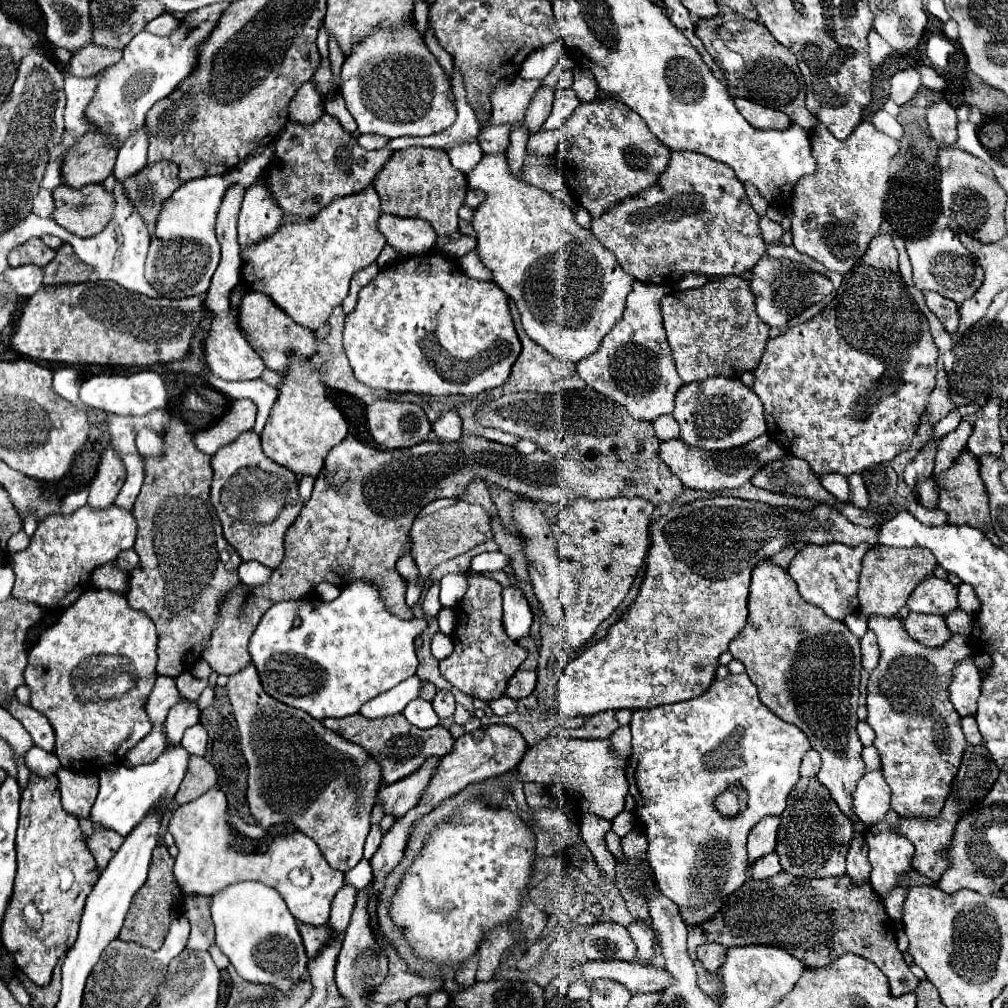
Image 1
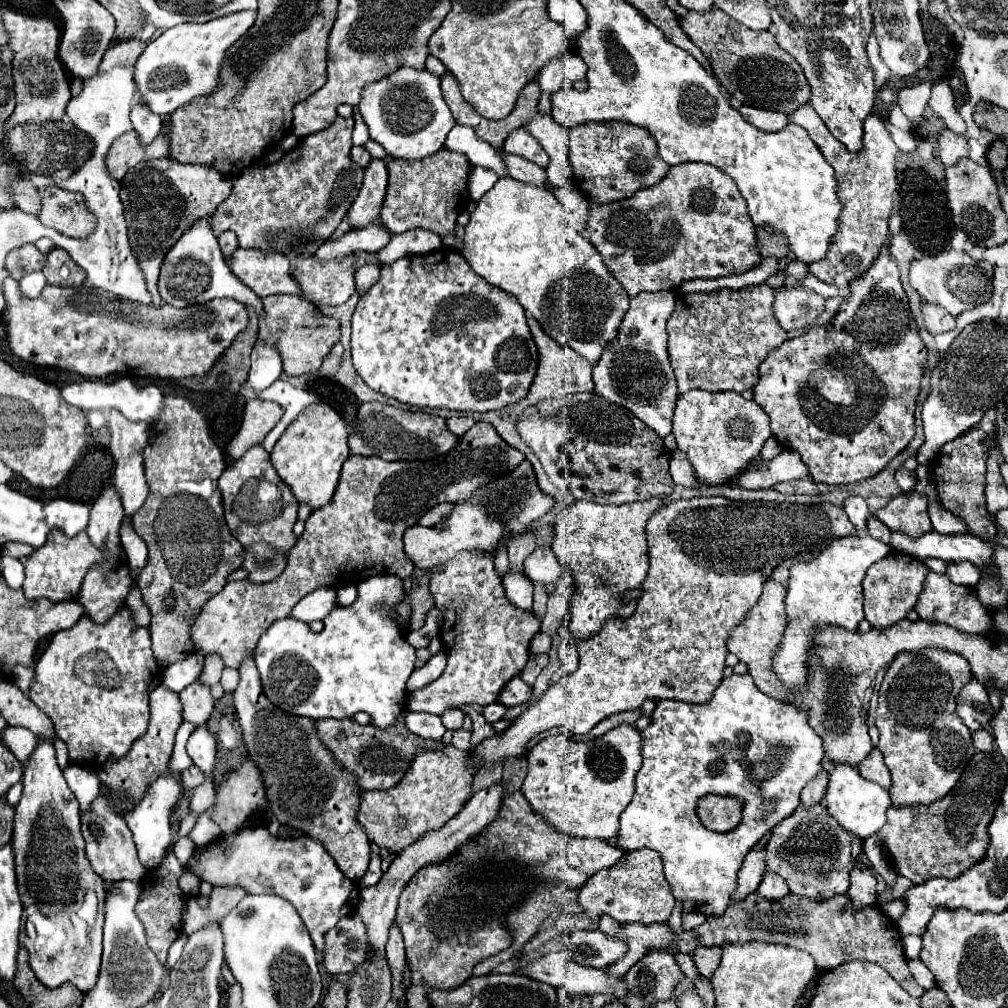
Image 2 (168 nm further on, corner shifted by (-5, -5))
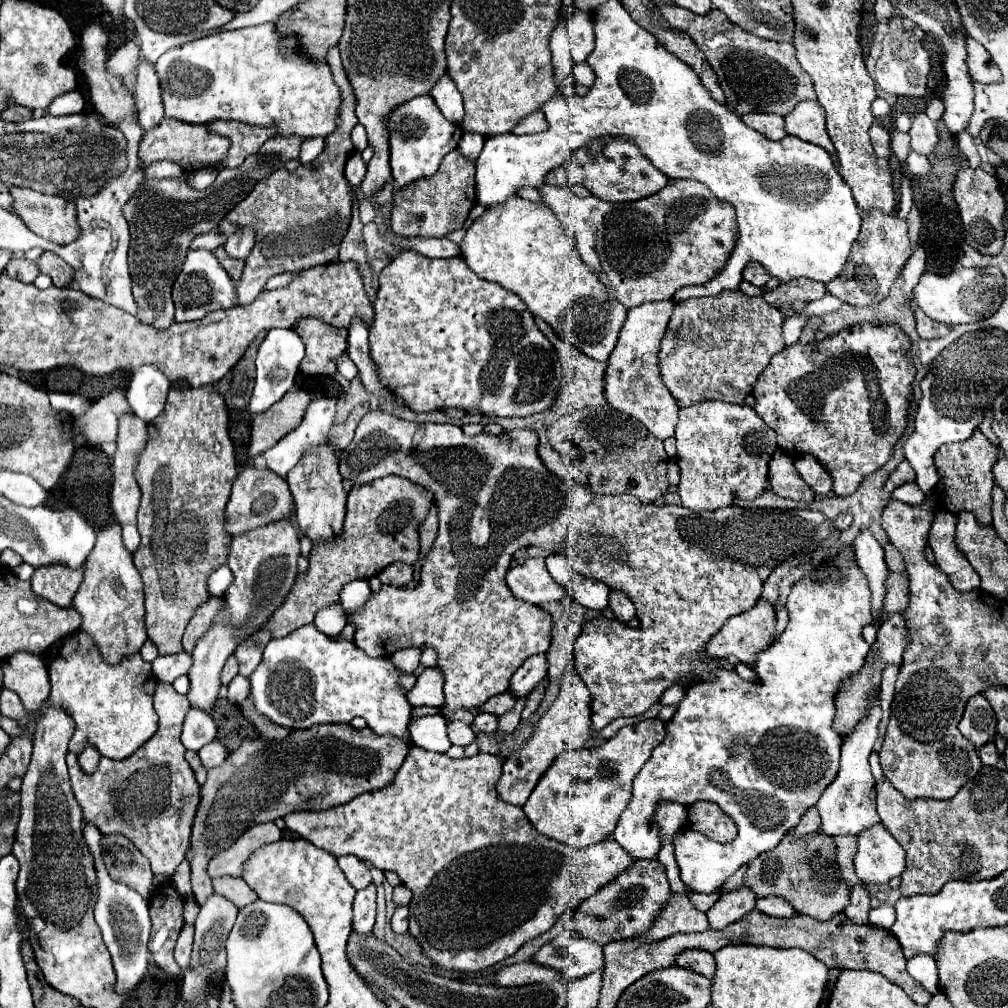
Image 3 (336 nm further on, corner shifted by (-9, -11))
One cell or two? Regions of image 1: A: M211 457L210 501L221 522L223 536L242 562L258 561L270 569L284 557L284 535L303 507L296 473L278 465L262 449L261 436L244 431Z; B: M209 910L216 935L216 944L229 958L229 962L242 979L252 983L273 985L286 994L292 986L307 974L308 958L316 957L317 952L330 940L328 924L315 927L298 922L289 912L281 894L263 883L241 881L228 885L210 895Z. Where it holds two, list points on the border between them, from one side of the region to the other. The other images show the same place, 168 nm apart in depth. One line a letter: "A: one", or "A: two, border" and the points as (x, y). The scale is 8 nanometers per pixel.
A: one
B: two, border (298, 922), (296, 927), (308, 957)

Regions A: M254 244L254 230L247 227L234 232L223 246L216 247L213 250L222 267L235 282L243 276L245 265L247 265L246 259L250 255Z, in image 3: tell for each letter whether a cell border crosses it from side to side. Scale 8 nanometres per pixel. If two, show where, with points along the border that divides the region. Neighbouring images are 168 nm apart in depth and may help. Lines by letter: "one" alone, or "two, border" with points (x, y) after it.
A: two, border (223, 246), (224, 250), (233, 258), (245, 260)

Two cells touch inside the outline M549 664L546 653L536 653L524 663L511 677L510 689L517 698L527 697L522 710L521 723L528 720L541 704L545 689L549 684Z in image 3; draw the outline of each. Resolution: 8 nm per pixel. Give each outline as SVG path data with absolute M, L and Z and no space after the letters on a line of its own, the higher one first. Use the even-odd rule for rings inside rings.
M536 653L524 660L524 663L511 677L510 689L517 698L529 697L529 693L542 680L549 678L549 664L546 653Z
M550 678L542 680L540 684L537 684L536 688L533 688L532 692L529 693L529 697L527 697L526 704L522 710L521 723L524 722L524 720L528 720L532 714L536 712L538 705L541 704L545 689L548 687L549 679Z

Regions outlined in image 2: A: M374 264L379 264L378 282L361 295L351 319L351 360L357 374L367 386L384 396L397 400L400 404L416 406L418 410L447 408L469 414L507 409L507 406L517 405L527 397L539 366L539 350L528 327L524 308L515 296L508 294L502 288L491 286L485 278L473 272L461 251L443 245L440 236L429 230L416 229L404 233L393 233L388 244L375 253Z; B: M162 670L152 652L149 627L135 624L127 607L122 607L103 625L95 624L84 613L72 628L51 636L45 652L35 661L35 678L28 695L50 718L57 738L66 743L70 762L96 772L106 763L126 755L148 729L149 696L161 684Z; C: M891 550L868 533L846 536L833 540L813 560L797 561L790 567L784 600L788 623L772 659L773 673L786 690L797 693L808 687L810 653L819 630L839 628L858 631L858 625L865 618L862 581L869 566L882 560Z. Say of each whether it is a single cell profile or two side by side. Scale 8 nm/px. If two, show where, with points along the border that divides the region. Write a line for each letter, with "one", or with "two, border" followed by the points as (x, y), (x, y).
A: two, border (442, 244), (432, 251), (404, 255), (379, 265)
B: one
C: one

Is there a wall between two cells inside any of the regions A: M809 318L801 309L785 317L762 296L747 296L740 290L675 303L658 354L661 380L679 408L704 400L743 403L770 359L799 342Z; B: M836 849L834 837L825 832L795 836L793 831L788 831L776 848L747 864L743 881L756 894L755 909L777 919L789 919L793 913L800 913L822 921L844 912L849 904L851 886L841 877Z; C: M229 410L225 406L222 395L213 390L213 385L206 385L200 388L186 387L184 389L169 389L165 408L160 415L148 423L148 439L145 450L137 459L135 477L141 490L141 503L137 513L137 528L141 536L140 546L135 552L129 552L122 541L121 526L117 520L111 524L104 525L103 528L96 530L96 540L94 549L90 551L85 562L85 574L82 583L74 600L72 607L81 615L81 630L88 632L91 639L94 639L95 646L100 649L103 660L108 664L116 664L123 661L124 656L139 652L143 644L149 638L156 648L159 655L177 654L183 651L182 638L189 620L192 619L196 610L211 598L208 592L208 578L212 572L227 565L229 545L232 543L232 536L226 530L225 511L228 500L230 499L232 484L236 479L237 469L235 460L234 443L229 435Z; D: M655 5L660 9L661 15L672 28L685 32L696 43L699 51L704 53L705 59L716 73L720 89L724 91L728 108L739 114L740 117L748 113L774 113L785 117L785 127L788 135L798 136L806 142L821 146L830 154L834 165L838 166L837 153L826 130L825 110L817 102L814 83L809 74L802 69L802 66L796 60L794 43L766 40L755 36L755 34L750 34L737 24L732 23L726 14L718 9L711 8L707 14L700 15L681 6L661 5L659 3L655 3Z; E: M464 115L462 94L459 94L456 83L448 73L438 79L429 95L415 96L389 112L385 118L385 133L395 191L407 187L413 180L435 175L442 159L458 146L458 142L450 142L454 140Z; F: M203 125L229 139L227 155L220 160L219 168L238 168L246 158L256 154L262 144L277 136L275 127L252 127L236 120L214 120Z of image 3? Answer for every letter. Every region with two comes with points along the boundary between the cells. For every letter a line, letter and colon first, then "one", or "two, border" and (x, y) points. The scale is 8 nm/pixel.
A: two, border (785, 317), (782, 322), (782, 336), (786, 346)
B: two, border (757, 898), (772, 894), (783, 897), (795, 912)
C: two, border (133, 553), (132, 563), (142, 582), (144, 625), (147, 637)
D: two, border (816, 99), (800, 101), (784, 116)
E: two, border (429, 95), (442, 113), (457, 125)
F: one

